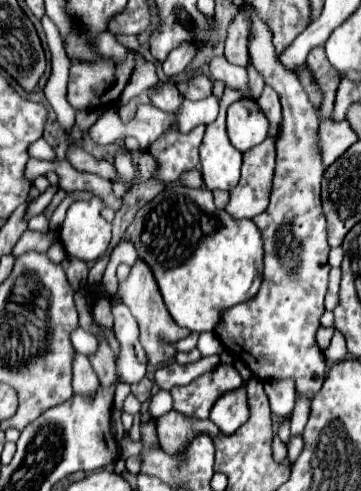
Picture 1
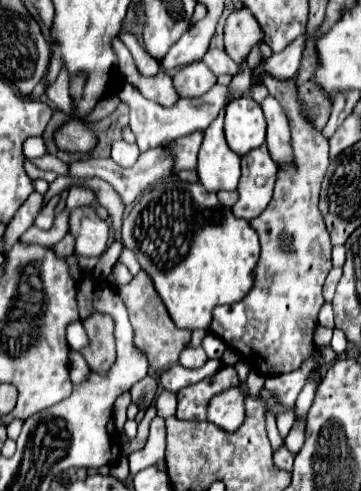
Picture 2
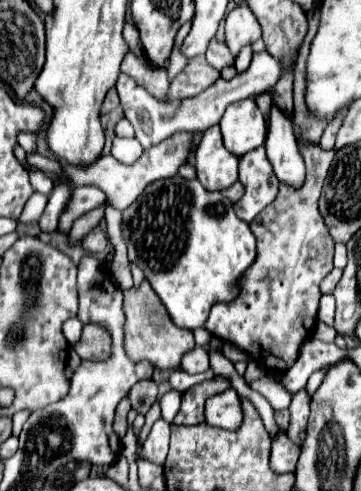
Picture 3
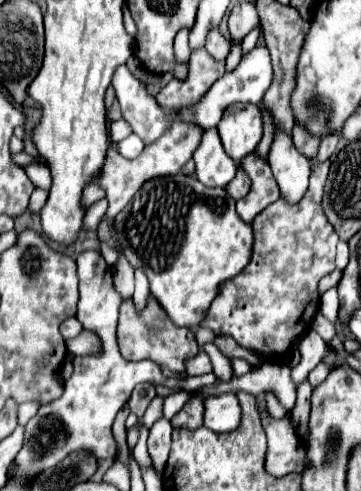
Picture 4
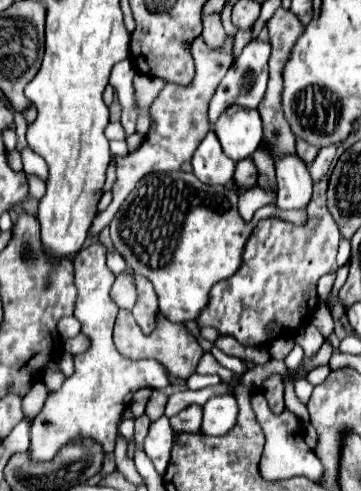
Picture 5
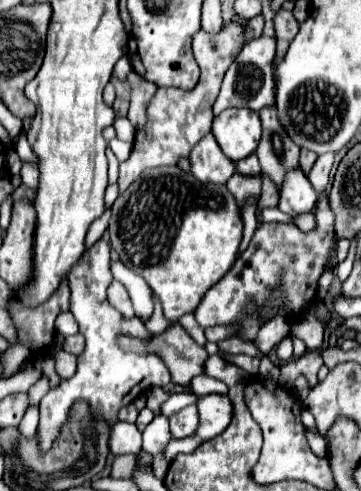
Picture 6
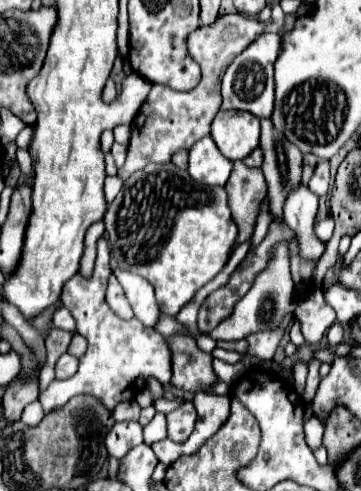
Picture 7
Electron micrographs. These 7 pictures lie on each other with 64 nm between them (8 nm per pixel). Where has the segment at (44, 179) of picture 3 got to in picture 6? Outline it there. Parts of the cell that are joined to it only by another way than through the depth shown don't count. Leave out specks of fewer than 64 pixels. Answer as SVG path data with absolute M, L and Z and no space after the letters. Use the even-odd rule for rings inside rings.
M22 132L20 134L20 138L16 140L16 152L18 152L18 156L22 158L22 160L28 160L28 162L34 162L34 164L38 164L38 160L36 160L36 156L32 154L32 148L30 148L30 144L28 144L28 140L26 140L26 132Z

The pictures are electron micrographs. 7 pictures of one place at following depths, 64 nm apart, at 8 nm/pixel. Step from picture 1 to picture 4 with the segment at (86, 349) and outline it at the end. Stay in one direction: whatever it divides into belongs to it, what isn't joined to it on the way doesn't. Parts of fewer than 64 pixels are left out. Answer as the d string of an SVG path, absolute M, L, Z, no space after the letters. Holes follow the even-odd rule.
M66 318L62 324L60 324L60 332L66 340L70 338L76 338L80 332L82 332L82 324L76 320L76 318Z

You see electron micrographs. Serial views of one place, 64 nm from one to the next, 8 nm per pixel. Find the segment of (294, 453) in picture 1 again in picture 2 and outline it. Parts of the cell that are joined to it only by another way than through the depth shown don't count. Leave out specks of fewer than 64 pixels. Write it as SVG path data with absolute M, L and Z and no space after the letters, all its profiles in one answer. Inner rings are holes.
M300 418L294 422L290 434L284 438L284 444L290 448L290 452L298 452L304 444L304 428L306 428L306 418Z

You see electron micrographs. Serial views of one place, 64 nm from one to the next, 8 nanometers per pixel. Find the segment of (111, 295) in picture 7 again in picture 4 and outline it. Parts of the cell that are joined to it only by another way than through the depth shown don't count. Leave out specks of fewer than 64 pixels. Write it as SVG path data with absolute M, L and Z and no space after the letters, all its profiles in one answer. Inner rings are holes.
M120 256L118 264L114 266L114 288L122 300L130 300L134 294L134 268L124 256Z

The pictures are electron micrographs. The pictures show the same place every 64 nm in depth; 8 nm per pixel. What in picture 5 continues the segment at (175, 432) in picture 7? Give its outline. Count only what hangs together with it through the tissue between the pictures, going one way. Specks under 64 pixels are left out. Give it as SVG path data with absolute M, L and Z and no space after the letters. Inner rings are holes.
M192 404L184 412L178 412L176 416L170 418L172 430L176 434L180 432L200 432L200 422L202 422L202 408Z

